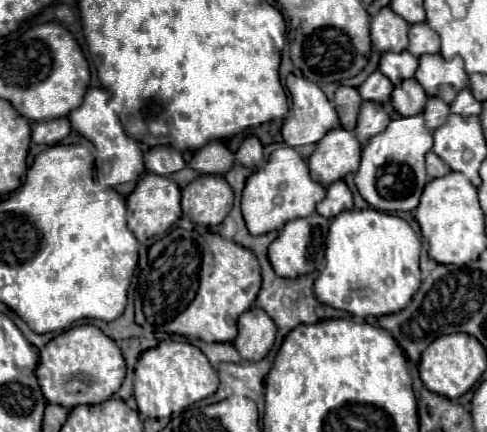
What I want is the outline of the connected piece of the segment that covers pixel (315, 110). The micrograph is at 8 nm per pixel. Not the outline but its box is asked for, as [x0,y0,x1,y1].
[281,75,339,147]

